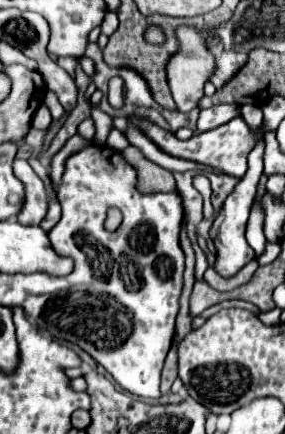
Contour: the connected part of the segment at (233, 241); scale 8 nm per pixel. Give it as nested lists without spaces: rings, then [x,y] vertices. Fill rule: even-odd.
[[[261,139],[261,141],[259,141],[259,147],[254,147],[253,151],[249,154],[247,175],[239,181],[239,185],[235,187],[235,191],[225,199],[221,213],[219,213],[217,219],[213,221],[211,239],[215,241],[215,247],[217,247],[215,271],[217,271],[221,277],[231,277],[231,275],[235,275],[235,273],[237,273],[241,267],[245,267],[251,259],[255,259],[255,251],[251,249],[251,245],[249,245],[247,239],[245,239],[245,227],[247,227],[251,203],[253,203],[253,199],[255,199],[255,193],[257,193],[257,183],[259,183],[261,175],[263,175],[264,148],[265,143]]]

